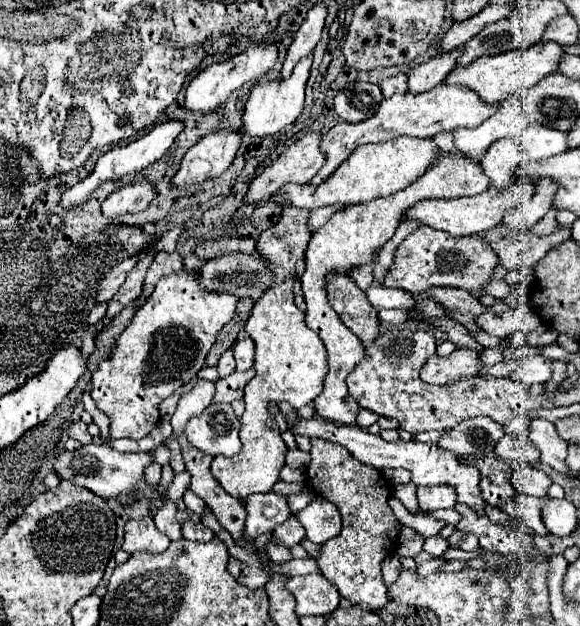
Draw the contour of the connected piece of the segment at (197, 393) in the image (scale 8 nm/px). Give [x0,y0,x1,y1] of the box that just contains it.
[172,379,214,439]

